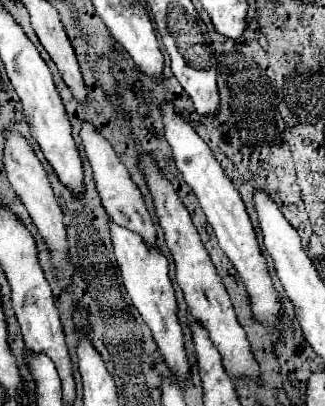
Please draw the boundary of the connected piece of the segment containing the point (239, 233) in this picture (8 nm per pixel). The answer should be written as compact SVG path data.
M163 104L163 124L165 124L165 138L171 144L173 150L173 158L177 164L177 170L181 172L183 180L191 186L191 190L195 192L209 224L215 230L217 242L221 246L221 250L231 258L231 262L235 264L239 276L243 278L249 296L251 296L251 306L253 306L253 314L257 320L261 320L267 328L275 328L277 322L277 314L281 312L281 304L277 300L277 294L273 290L269 272L267 272L267 262L261 256L259 244L257 244L257 236L255 230L251 226L251 220L245 212L245 204L239 196L239 192L233 188L231 180L225 176L223 168L219 166L219 162L215 160L215 156L211 154L209 146L199 138L199 134L173 112L173 106Z

